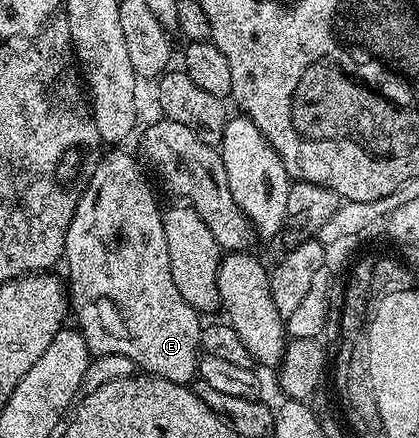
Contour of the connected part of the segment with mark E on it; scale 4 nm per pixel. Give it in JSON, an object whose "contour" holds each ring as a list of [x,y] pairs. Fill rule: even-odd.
{"contour":[[[122,148],[103,153],[98,167],[82,189],[66,233],[65,266],[70,273],[68,306],[72,318],[78,321],[75,322],[77,329],[81,330],[91,355],[128,356],[139,371],[156,378],[183,384],[195,381],[204,322],[176,289],[176,280],[172,280],[172,268],[168,264],[168,240],[164,240],[162,210],[145,176],[138,171],[137,162]]]}

